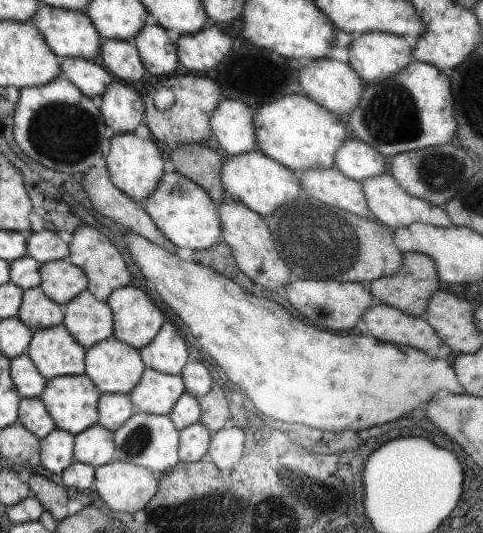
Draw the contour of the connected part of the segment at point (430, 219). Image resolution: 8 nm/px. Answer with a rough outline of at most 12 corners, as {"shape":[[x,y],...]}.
{"shape":[[389,174],[360,183],[385,227],[452,226],[443,207],[409,196]]}

